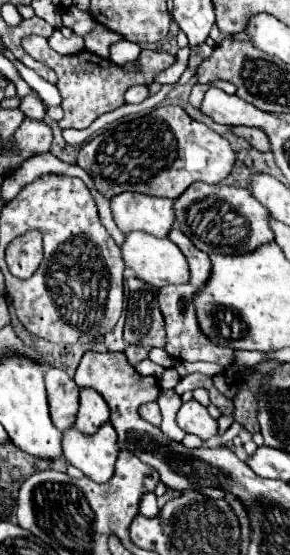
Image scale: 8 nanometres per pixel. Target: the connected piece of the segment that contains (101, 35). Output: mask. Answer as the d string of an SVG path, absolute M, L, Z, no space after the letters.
M94 28L88 36L84 36L84 40L86 40L86 50L90 50L102 58L108 58L108 46L112 42L122 40L122 36L116 32L110 32L108 28Z

